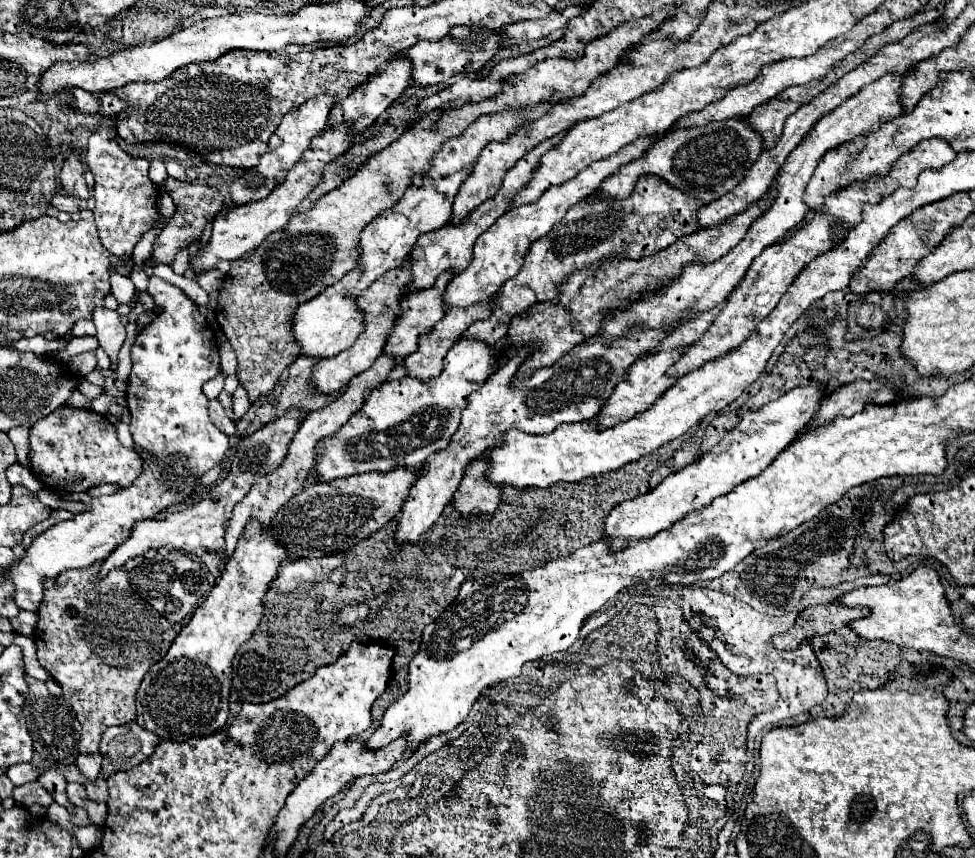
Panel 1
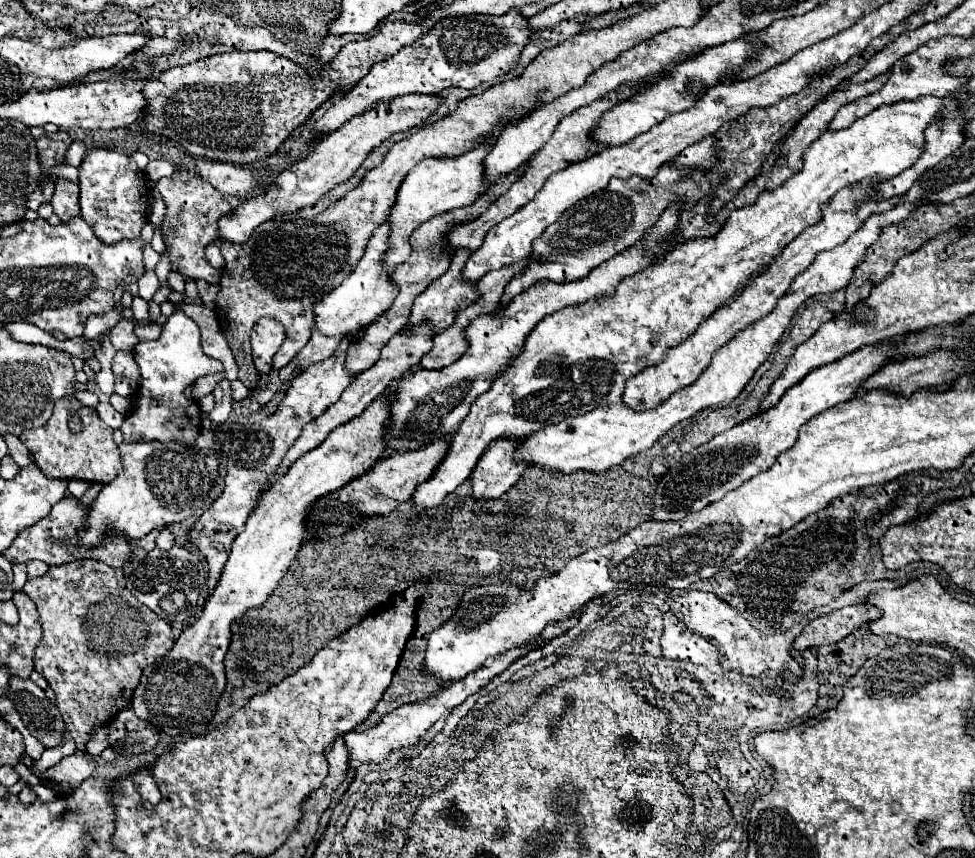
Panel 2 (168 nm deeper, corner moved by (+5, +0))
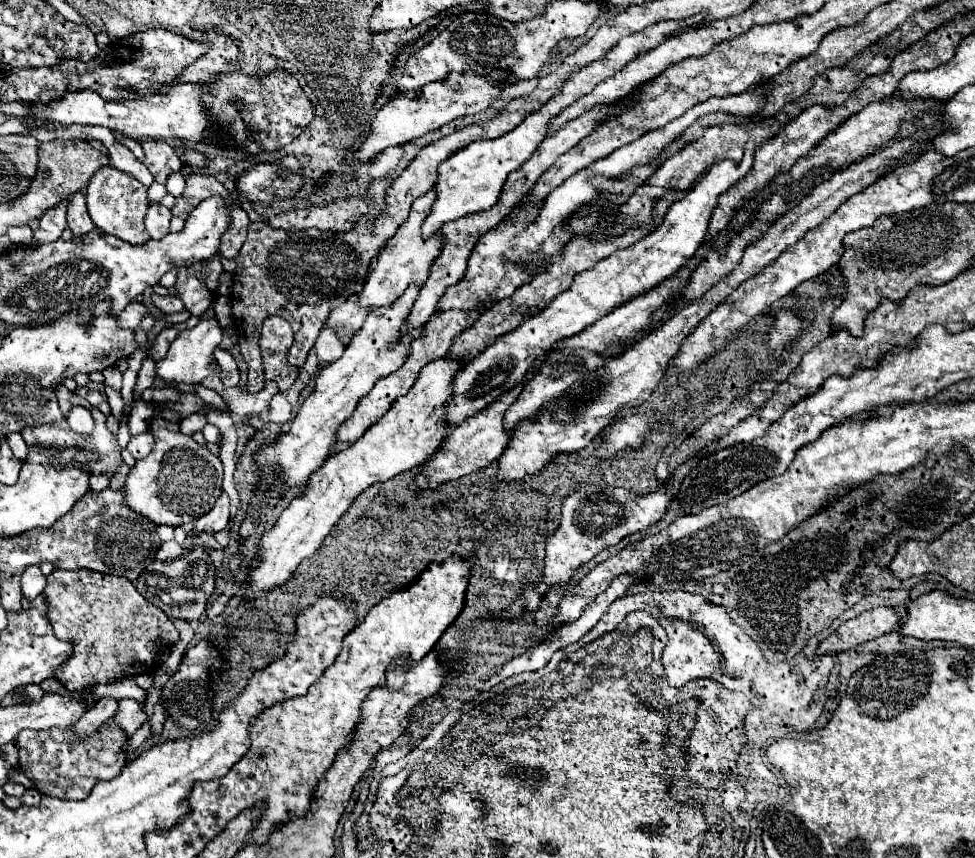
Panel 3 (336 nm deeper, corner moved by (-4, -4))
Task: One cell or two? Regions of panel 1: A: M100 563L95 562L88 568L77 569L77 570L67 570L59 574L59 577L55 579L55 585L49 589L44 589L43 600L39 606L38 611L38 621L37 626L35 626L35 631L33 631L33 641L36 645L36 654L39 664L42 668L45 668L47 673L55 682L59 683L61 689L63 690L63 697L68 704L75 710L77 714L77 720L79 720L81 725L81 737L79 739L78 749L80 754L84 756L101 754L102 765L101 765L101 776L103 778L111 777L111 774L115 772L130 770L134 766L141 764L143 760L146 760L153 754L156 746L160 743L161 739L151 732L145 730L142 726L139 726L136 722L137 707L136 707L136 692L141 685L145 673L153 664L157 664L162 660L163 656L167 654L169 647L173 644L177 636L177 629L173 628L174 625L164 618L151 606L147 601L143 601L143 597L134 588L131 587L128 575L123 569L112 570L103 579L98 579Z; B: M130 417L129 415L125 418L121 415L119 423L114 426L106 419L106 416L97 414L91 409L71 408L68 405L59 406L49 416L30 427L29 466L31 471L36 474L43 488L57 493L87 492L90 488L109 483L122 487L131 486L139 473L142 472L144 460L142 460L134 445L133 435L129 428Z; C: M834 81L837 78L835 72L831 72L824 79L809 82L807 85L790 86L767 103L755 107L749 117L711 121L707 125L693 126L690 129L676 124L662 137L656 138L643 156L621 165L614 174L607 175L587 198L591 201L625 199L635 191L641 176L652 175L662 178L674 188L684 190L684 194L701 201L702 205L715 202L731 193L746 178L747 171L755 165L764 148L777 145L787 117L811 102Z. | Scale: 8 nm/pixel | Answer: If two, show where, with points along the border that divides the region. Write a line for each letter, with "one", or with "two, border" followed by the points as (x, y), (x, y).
A: two, border (135, 721), (132, 720), (123, 725), (109, 727), (101, 736), (98, 752)
B: two, border (116, 426), (116, 437), (126, 447), (134, 448)
C: two, border (746, 117), (749, 125), (762, 138), (764, 147)

